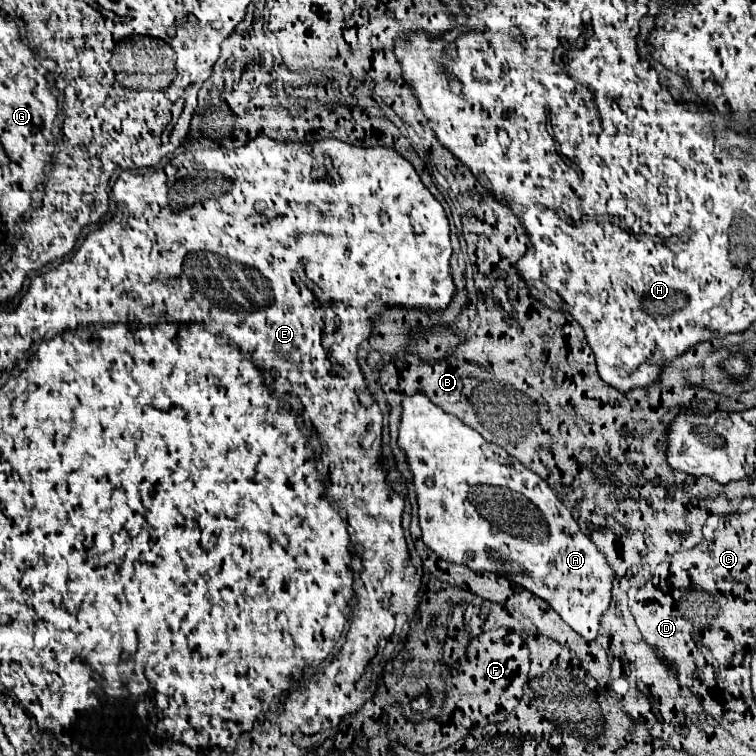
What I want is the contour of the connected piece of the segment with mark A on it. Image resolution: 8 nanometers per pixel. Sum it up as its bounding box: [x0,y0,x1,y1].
[397,393,613,641]

